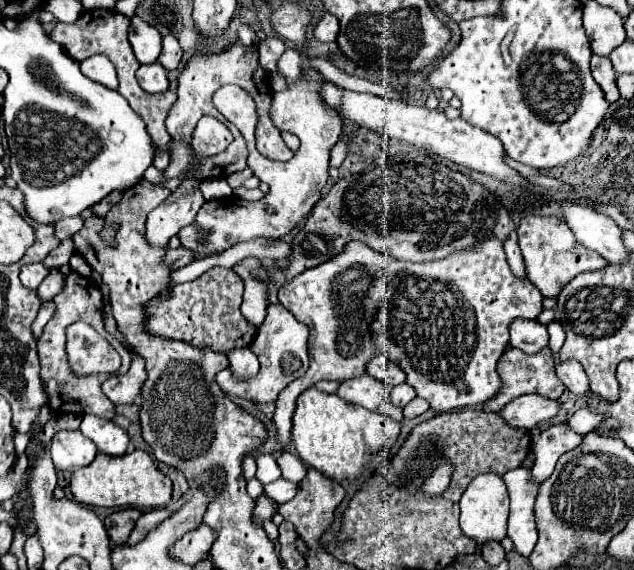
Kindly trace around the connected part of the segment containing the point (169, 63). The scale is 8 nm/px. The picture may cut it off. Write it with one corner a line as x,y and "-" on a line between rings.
165,36
165,38
163,38
163,50
161,50
161,56
159,56
157,62
159,62
165,70
173,72
173,70
179,66
181,56
183,56
183,50
181,50
177,38
175,38
175,36

